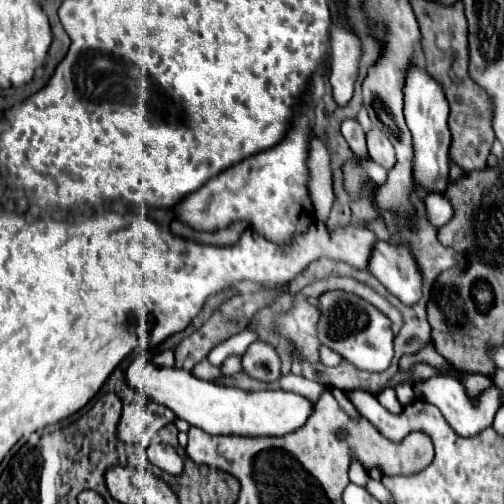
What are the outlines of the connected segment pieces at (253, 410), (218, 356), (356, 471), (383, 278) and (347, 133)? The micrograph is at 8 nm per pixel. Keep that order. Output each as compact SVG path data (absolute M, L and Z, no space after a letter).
M139 355L127 369L125 381L147 399L169 407L177 419L185 419L189 425L203 429L211 435L271 435L281 437L293 433L305 425L315 405L289 391L243 391L237 387L225 387L211 381L197 379L191 371L177 367L159 367L145 355Z
M247 327L233 335L231 339L223 341L221 345L217 345L211 353L209 353L209 361L225 361L225 357L231 357L231 355L243 355L245 349L255 342L257 339L256 333Z
M353 461L351 469L349 469L349 479L351 479L351 483L355 483L355 485L359 485L359 487L367 487L369 477L367 477L365 469L361 469L359 461Z
M375 241L369 271L405 305L413 305L421 297L421 273L407 247L389 245L385 241Z
M345 119L341 123L341 133L343 133L345 141L349 143L351 151L359 159L369 159L369 153L367 153L367 147L365 147L365 133L363 133L361 125L355 119Z

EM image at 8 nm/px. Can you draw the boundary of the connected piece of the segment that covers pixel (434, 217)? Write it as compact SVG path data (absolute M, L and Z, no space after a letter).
M443 193L427 195L425 197L425 211L427 211L427 221L435 229L441 229L453 217L453 209L451 209L447 197L443 197Z

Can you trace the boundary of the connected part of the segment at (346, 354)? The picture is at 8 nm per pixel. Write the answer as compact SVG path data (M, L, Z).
M325 291L319 297L321 317L317 323L317 337L321 345L337 351L343 359L363 371L385 371L393 359L393 331L391 321L365 299L347 291Z

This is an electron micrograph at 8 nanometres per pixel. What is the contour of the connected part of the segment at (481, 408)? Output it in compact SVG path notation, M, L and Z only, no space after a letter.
M439 373L439 375L435 375L435 377L427 379L427 381L417 383L415 393L417 393L417 397L423 397L425 401L439 407L439 411L443 413L443 417L447 419L451 429L461 437L473 437L473 435L481 433L481 431L485 431L493 423L493 415L501 407L501 399L499 399L501 391L497 387L493 387L493 393L485 393L485 397L481 397L481 401L477 401L477 405L469 405L469 401L465 401L463 385L455 377L445 375L445 373Z

